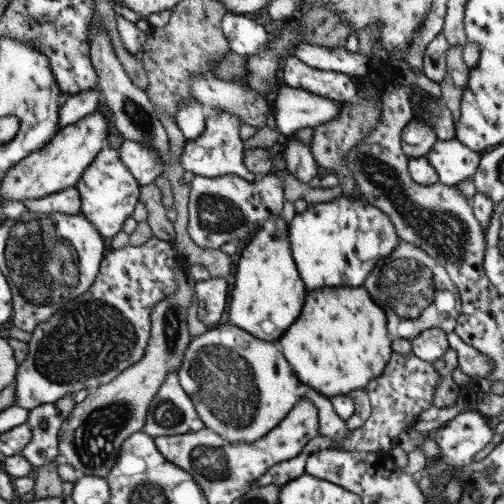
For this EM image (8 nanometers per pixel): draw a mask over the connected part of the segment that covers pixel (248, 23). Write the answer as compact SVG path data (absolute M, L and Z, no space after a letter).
M226 11L221 27L231 50L244 58L263 53L267 49L270 35L266 28L246 15Z

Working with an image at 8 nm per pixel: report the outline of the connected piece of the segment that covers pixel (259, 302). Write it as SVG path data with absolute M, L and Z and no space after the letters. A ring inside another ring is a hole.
M282 216L272 217L264 221L260 230L247 240L240 252L230 300L229 324L266 342L278 342L300 316L307 297L308 290L304 287L290 250L288 228L289 224Z

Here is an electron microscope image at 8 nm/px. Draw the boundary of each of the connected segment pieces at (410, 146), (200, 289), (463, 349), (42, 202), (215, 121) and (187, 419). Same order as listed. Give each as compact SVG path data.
M412 118L401 132L401 147L410 157L421 157L430 152L436 144L436 131L422 119Z
M216 276L206 282L196 281L195 294L199 302L198 318L208 327L215 327L222 320L228 304L226 278Z
M453 331L448 336L448 346L458 355L458 366L468 376L488 376L493 371L493 362L465 344Z
M68 187L60 192L49 194L38 200L26 200L23 202L30 212L42 214L79 214L81 208L80 193L74 187Z
M221 110L216 118L207 116L204 132L195 139L186 139L180 164L184 170L189 170L195 175L216 178L227 174L235 174L253 183L258 179L254 172L250 172L244 162L244 145L240 136L243 120L227 110Z
M179 368L172 371L152 399L143 431L154 438L195 433L204 427L192 399L179 383Z

